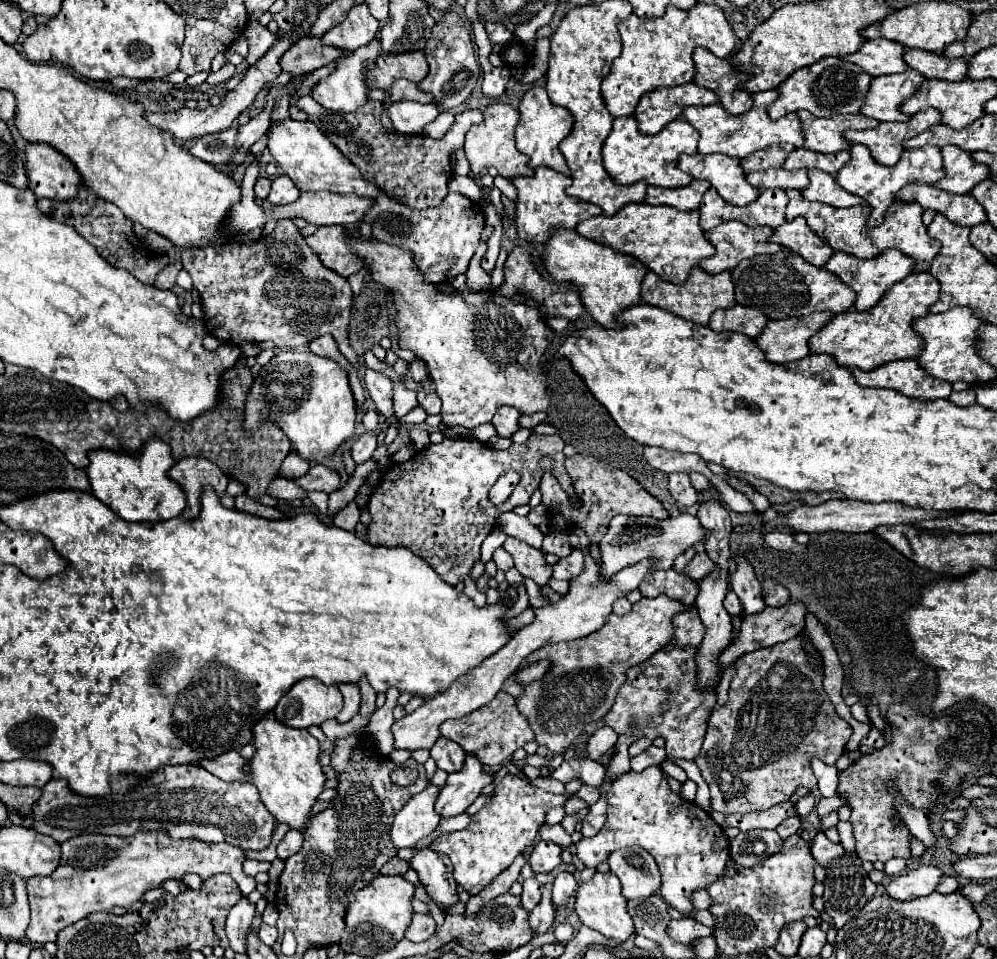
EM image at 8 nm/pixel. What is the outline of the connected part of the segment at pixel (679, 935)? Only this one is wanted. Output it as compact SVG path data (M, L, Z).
M683 917L683 919L677 919L677 921L669 921L669 937L677 943L689 943L697 937L709 937L711 935L711 929L689 919L689 917Z

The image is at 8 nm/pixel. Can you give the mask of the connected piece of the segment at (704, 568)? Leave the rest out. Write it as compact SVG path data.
M697 553L697 555L691 559L689 567L687 567L689 577L691 577L691 579L697 579L697 581L705 579L705 577L707 577L709 573L713 573L715 569L717 569L717 565L713 565L713 559L711 559L707 553Z

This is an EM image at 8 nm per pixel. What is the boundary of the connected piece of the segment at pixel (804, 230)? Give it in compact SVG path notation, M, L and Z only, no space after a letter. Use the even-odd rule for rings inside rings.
M795 217L793 221L777 227L773 231L771 241L801 253L801 257L805 257L805 261L809 261L811 265L817 265L817 267L823 267L829 261L829 257L833 255L833 249L829 249L829 245L825 245L825 241L821 241L821 237L811 233L809 225L801 217Z

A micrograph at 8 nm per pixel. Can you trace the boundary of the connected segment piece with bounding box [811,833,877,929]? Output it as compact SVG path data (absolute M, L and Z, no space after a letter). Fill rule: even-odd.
M825 833L815 835L813 845L811 845L811 853L813 853L815 861L827 871L825 881L823 881L823 885L825 885L825 891L823 891L825 911L833 917L833 927L841 929L847 921L851 921L867 905L867 901L875 895L877 885L869 879L857 853L847 853L839 843L831 843L825 837Z

